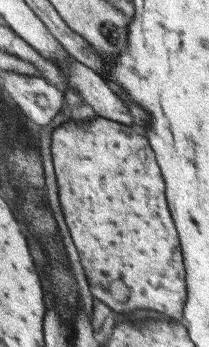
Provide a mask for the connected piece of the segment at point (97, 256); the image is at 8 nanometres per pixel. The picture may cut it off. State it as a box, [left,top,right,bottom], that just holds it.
[50,117,186,318]

